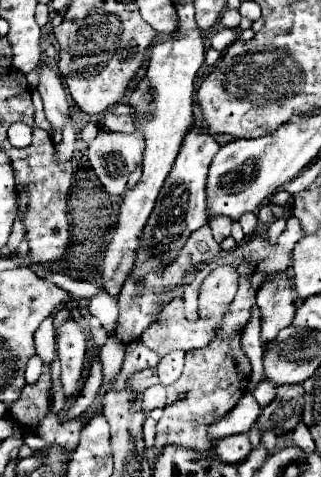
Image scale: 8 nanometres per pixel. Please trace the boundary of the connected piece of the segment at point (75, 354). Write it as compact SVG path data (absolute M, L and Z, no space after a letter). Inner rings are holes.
M67 319L57 329L57 349L59 349L59 361L61 361L61 381L67 395L79 393L81 389L81 371L83 371L83 359L85 359L85 331L75 319Z

